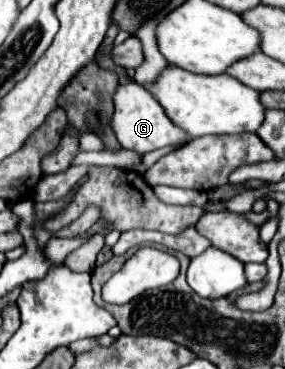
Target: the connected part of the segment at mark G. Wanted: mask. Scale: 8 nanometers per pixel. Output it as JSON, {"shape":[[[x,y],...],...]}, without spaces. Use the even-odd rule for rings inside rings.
{"shape":[[[137,83],[119,85],[113,95],[113,103],[115,103],[115,111],[111,117],[111,129],[117,135],[123,149],[133,149],[133,151],[145,155],[153,149],[187,141],[187,135],[177,125],[173,125],[173,121],[169,121],[169,117],[161,109],[161,105],[141,85],[137,85]]]}

